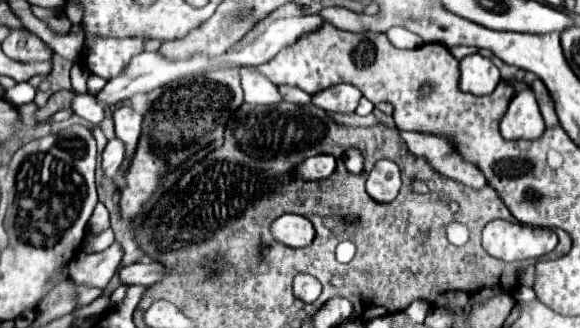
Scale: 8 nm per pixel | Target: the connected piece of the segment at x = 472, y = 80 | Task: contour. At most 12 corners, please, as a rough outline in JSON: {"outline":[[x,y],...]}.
{"outline":[[482,55],[460,61],[460,91],[490,95],[500,81]]}

